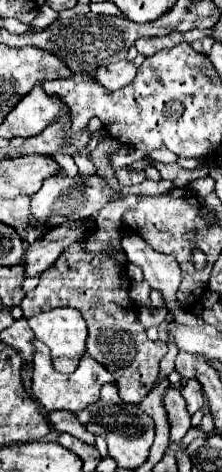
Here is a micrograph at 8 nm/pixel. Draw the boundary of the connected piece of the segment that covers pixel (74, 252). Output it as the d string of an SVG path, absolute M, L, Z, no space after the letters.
M83 220L81 224L85 226L85 236L79 242L75 242L73 246L69 246L65 252L61 252L57 262L41 274L37 288L33 292L25 294L25 298L21 300L19 306L21 306L25 318L47 312L51 308L59 308L59 306L71 306L71 308L79 310L87 322L87 332L89 332L87 334L87 354L91 358L95 358L99 364L103 364L111 374L115 374L115 380L119 386L119 396L123 398L123 402L139 404L147 396L151 384L155 382L155 378L159 374L159 360L165 356L167 344L161 340L151 342L145 334L145 328L137 320L137 308L129 298L131 282L127 278L127 258L123 256L123 252L119 252L117 256L113 256L113 254L95 256L95 254L85 252L85 248L83 248L85 238L97 230L97 224L95 224L95 220Z

